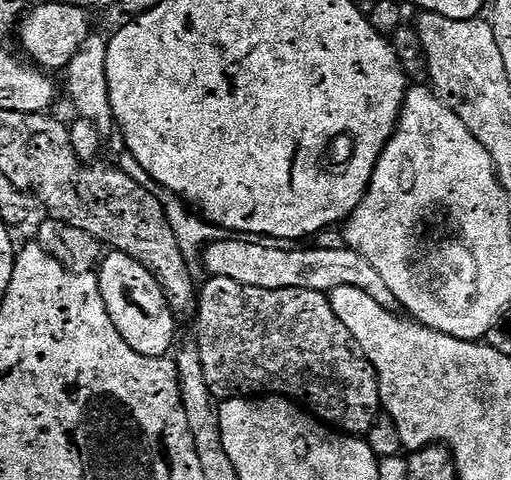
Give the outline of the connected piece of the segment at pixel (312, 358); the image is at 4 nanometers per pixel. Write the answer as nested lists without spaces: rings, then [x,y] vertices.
[[[210,277],[201,284],[198,297],[198,341],[196,348],[203,363],[204,377],[210,386],[211,392],[219,400],[241,399],[243,397],[281,397],[301,405],[309,411],[315,419],[326,424],[331,429],[337,429],[347,435],[355,437],[365,436],[372,429],[372,425],[380,417],[380,396],[378,393],[378,374],[366,359],[366,354],[350,338],[348,329],[336,317],[330,305],[329,298],[323,292],[309,291],[308,289],[256,289],[256,285],[240,285],[240,281],[232,281],[228,277]]]

